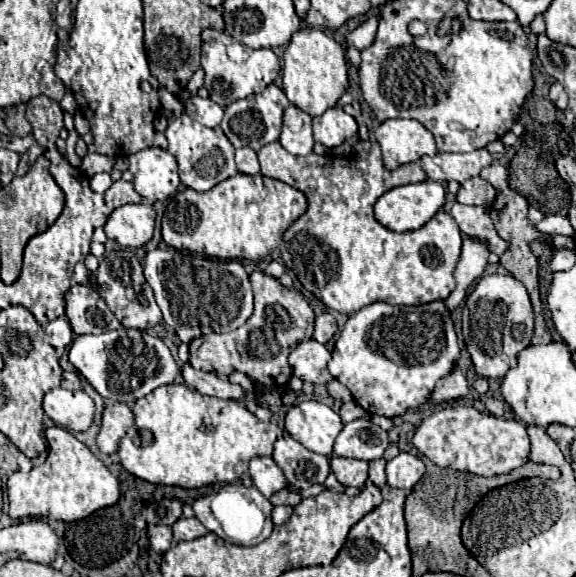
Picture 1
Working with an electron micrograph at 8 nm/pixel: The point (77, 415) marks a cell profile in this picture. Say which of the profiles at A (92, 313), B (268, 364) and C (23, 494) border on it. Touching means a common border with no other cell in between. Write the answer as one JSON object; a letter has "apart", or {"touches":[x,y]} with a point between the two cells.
{"A":"apart","B":"apart","C":{"touches":[64,428]}}

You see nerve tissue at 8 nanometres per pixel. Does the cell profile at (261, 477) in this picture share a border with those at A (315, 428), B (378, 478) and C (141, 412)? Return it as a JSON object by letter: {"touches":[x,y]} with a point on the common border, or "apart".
{"A":"apart","B":"apart","C":{"touches":[258,456]}}

